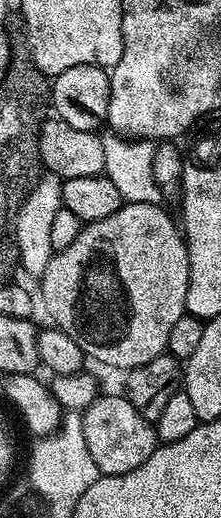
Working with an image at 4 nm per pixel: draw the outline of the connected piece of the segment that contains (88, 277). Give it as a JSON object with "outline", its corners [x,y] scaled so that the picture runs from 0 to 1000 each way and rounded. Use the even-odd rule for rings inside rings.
{"outline":[[[566,390],[557,398],[534,402],[534,409],[516,409],[516,417],[480,417],[480,425],[367,434],[353,456],[335,461],[335,471],[317,471],[317,479],[281,479],[240,488],[226,510],[208,514],[208,525],[186,533],[186,548],[172,554],[195,597],[217,597],[222,610],[253,620],[240,622],[249,635],[299,641],[299,649],[317,649],[317,656],[335,656],[335,664],[353,664],[353,672],[371,672],[380,685],[412,697],[421,691],[425,697],[457,699],[471,707],[511,707],[516,712],[548,714],[548,718],[602,714],[643,703],[679,703],[679,695],[697,695],[697,687],[747,681],[760,674],[769,639],[787,635],[787,624],[842,602],[833,589],[842,587],[842,564],[860,541],[851,473],[833,469],[833,454],[801,423],[792,429],[733,400],[738,396],[701,390]]]}

